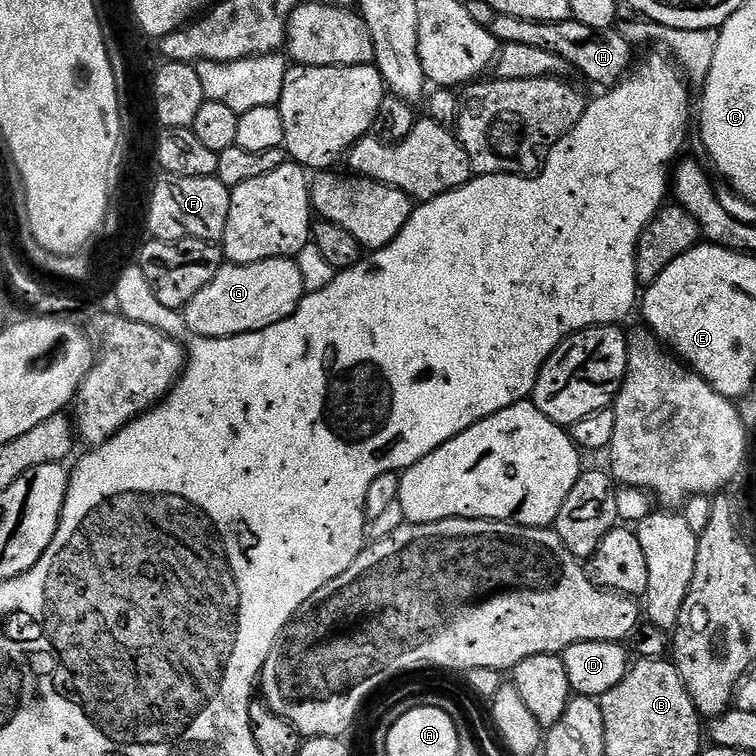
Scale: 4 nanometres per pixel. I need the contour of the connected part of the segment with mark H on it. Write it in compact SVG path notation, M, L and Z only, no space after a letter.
M496 15L491 26L494 38L498 38L501 45L517 44L518 46L534 46L534 50L546 50L558 58L562 58L569 66L569 69L581 72L592 84L597 84L600 90L607 90L616 87L633 67L634 47L630 42L618 33L617 30L607 28L606 30L594 30L590 26L582 26L582 22L574 19L566 19L562 22L538 22L537 20L527 20L526 18L514 18L513 16Z

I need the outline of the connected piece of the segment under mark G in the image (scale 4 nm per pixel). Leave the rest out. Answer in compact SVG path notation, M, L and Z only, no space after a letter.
M272 258L253 264L225 263L214 282L210 282L206 290L198 290L182 310L184 326L192 336L205 336L211 340L261 332L266 326L290 318L305 295L302 272L295 259Z

